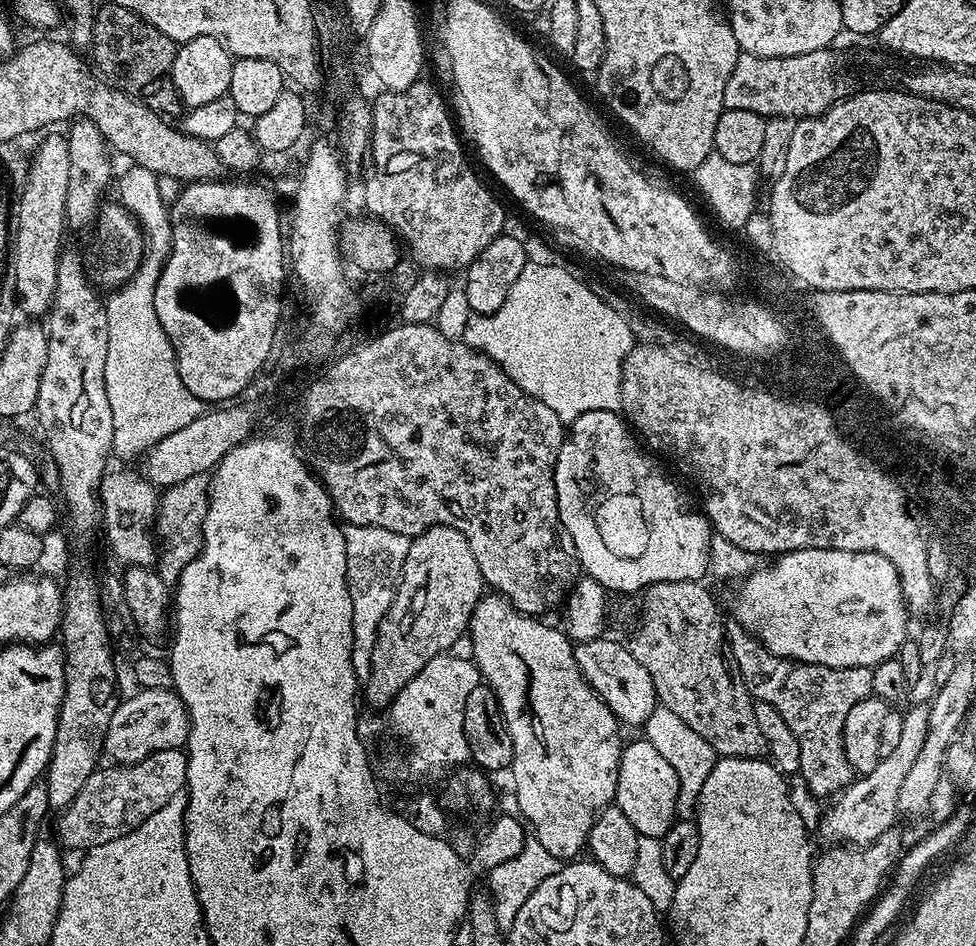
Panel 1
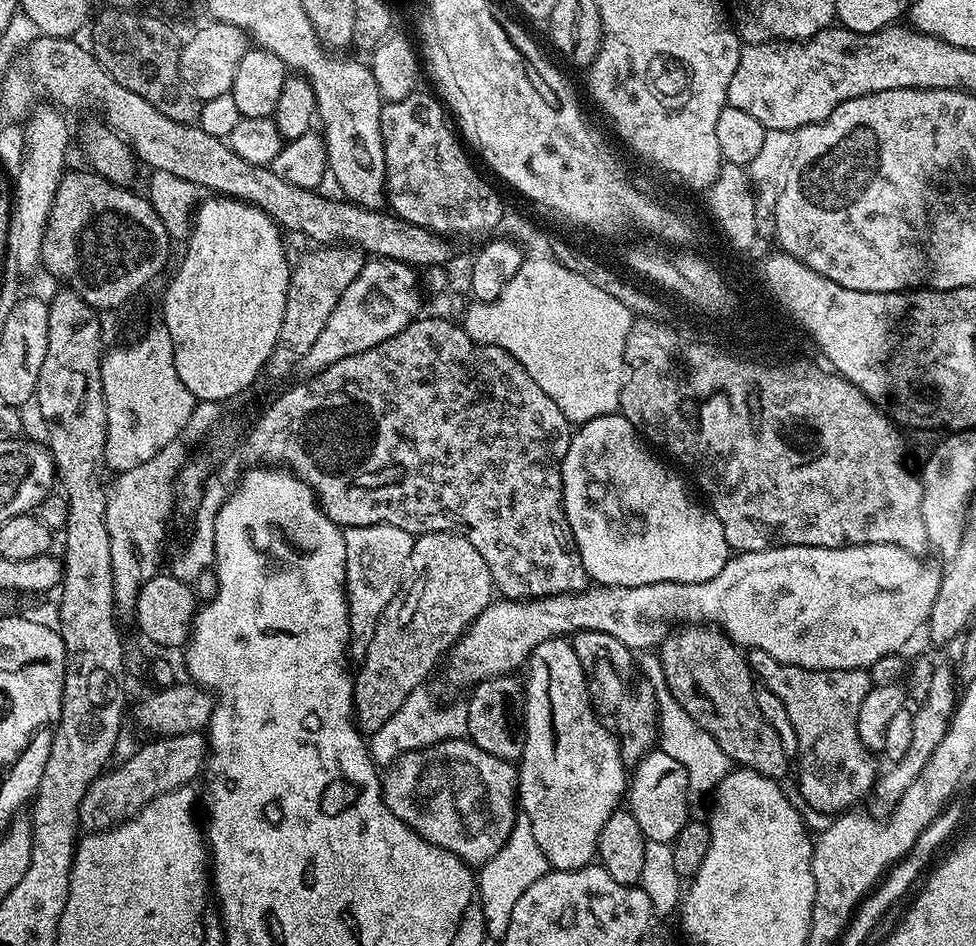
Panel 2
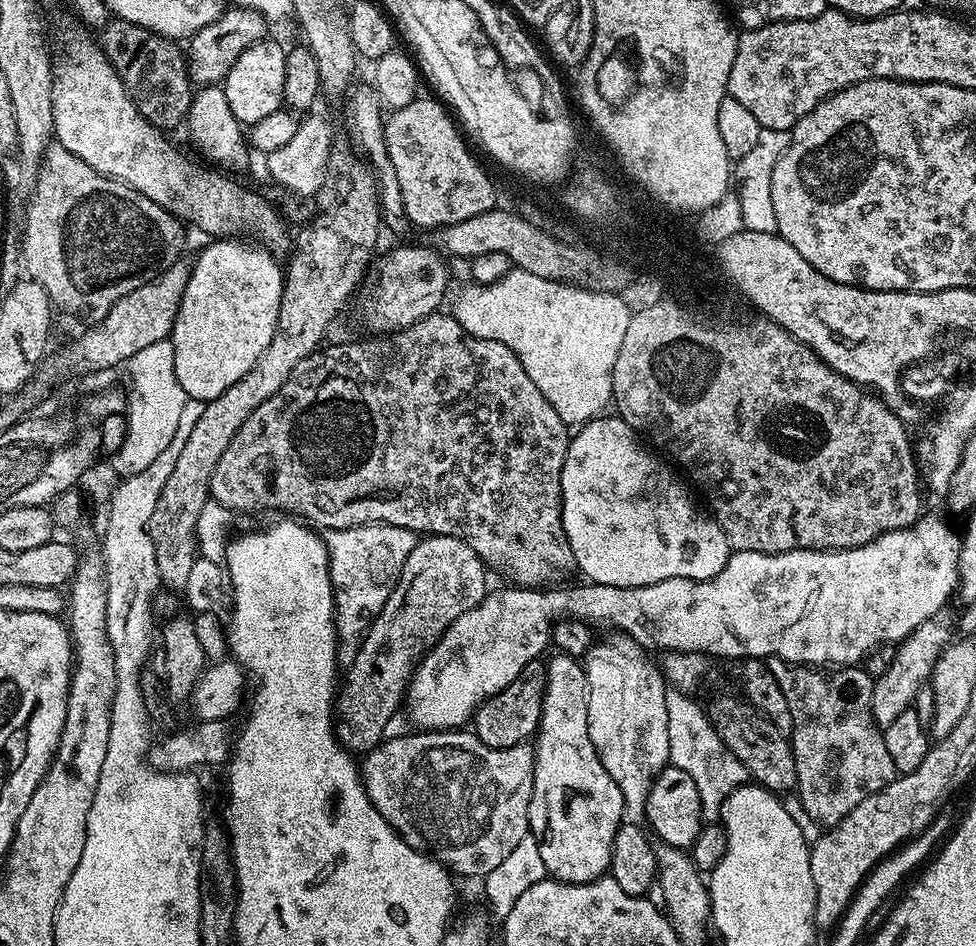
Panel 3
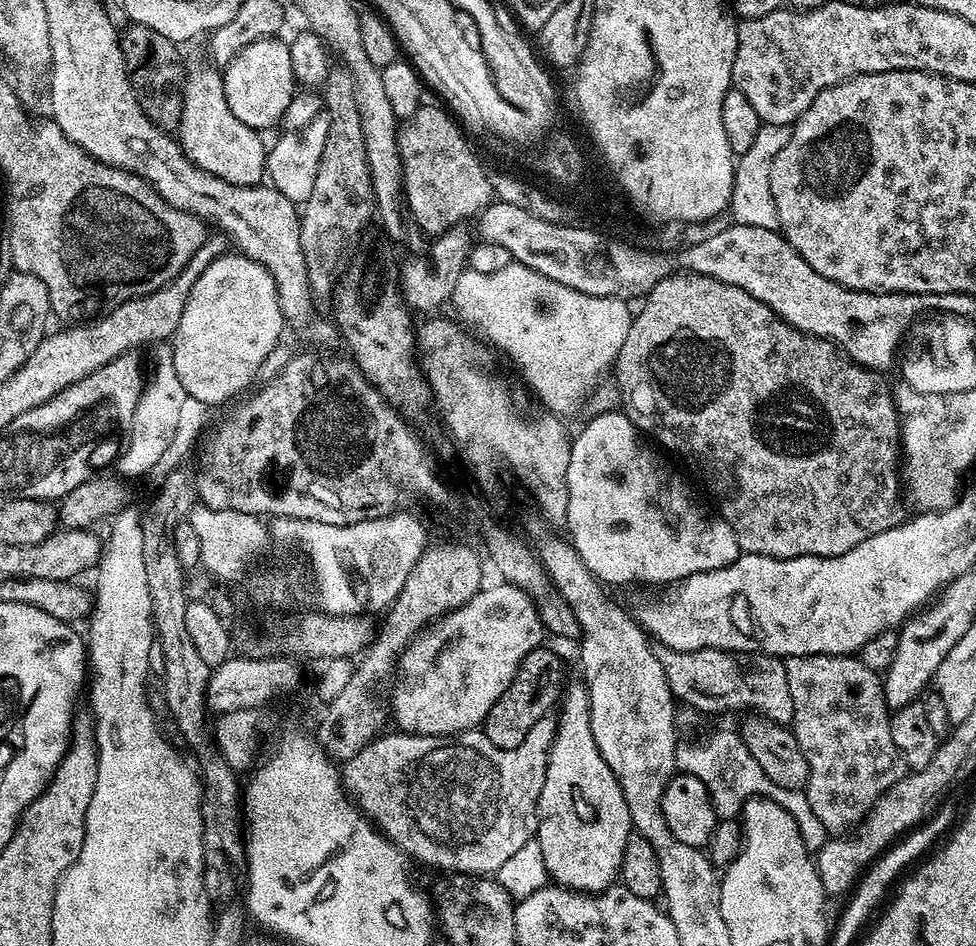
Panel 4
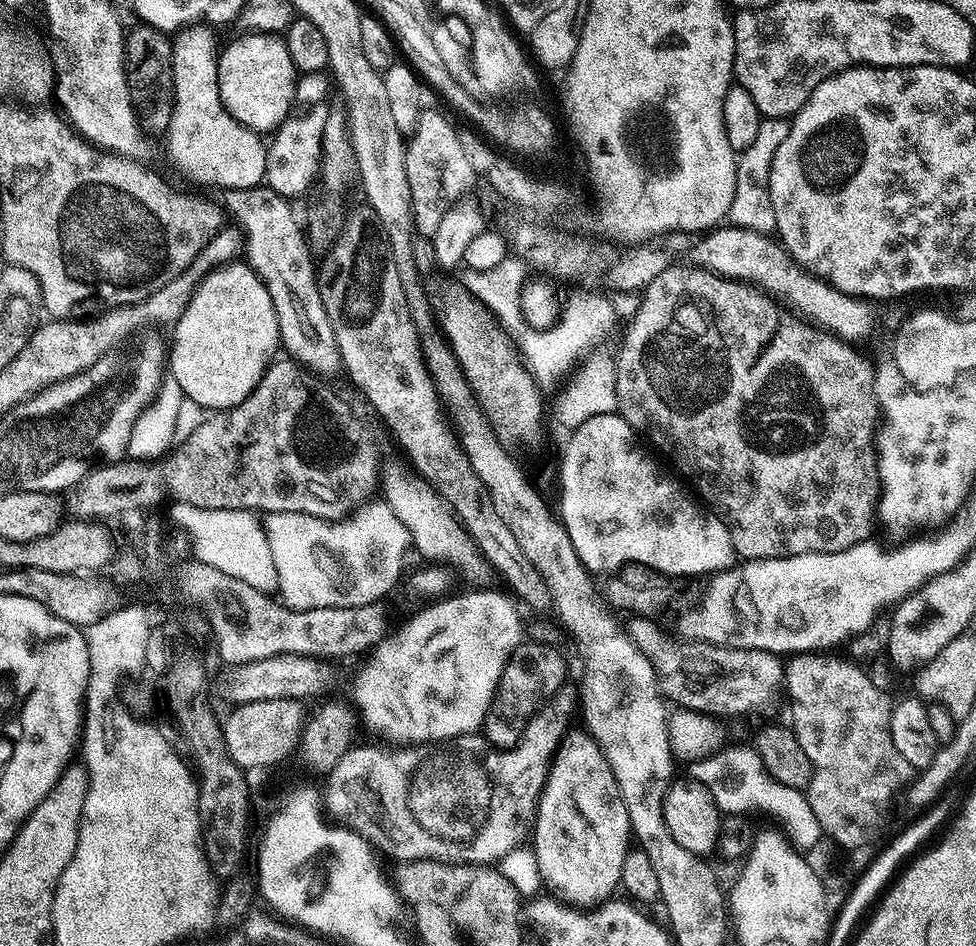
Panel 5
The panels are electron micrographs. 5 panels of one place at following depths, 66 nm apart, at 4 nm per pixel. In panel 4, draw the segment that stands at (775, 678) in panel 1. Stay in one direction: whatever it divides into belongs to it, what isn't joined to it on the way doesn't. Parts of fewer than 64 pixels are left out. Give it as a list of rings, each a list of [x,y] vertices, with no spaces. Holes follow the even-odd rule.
[[[849,654],[784,660],[790,698],[794,698],[790,727],[806,754],[810,808],[832,834],[855,829],[876,800],[906,775],[905,762],[894,746],[881,677],[856,659],[860,658]]]

